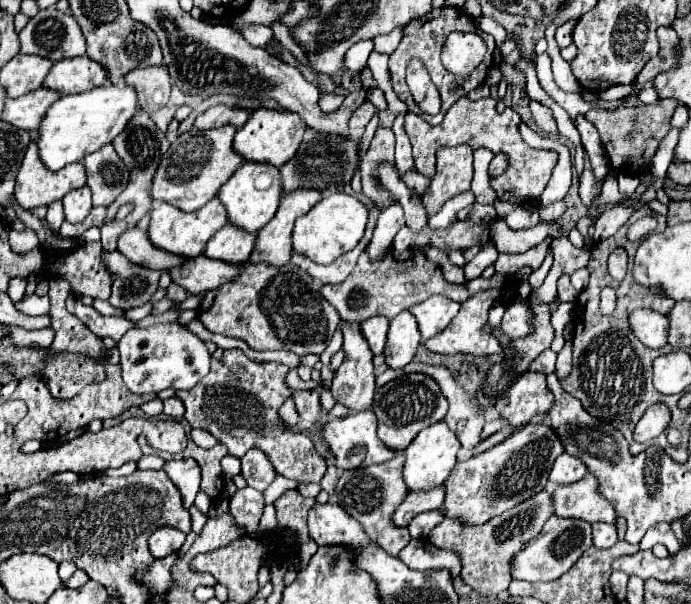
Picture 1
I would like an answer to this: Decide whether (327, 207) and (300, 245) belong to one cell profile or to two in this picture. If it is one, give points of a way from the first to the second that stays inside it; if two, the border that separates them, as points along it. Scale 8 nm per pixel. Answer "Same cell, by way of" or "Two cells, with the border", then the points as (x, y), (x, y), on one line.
Same cell, by way of (322, 232)

